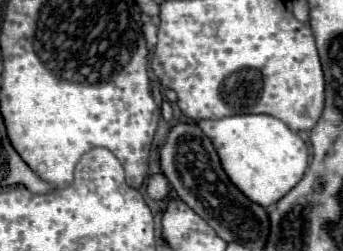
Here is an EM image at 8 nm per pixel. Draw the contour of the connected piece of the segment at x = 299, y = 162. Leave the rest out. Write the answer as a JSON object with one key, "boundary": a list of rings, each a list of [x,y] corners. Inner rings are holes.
{"boundary":[[[234,115],[224,119],[202,119],[200,129],[212,139],[224,171],[248,199],[270,207],[294,189],[308,169],[308,145],[272,115]]]}

